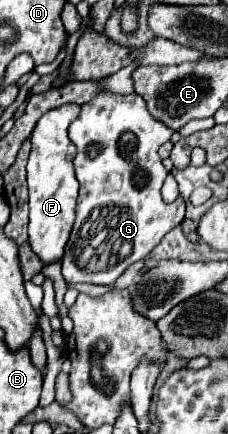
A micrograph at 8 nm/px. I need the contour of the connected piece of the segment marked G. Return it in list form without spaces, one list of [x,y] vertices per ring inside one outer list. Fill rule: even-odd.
[[[98,92],[90,102],[86,102],[82,106],[82,112],[80,116],[70,124],[70,140],[76,144],[78,148],[78,154],[74,158],[74,168],[76,168],[76,180],[80,182],[80,196],[78,196],[78,204],[76,204],[76,220],[74,220],[74,226],[72,226],[72,232],[70,232],[70,240],[66,244],[66,254],[64,254],[64,262],[62,262],[62,274],[66,278],[66,282],[70,284],[78,284],[78,282],[88,282],[88,284],[104,284],[104,286],[112,286],[116,282],[116,278],[134,262],[142,260],[144,256],[148,256],[152,252],[154,246],[158,246],[158,242],[172,230],[176,228],[182,220],[184,220],[184,200],[182,196],[176,198],[172,204],[166,204],[160,196],[160,188],[162,188],[162,182],[168,174],[168,170],[162,166],[162,160],[158,156],[158,148],[160,144],[164,144],[166,140],[170,140],[172,136],[172,130],[170,126],[166,126],[164,122],[158,122],[150,112],[148,112],[148,106],[146,106],[146,100],[138,94],[128,94],[128,96],[122,96],[122,94],[112,94],[112,92]],[[106,232],[106,242],[98,242],[98,238]]]

